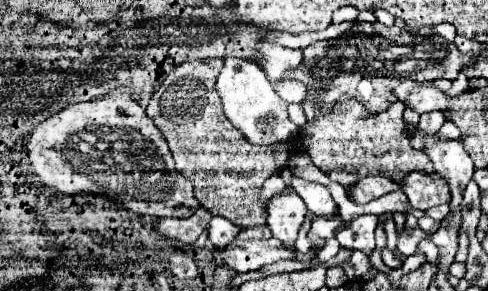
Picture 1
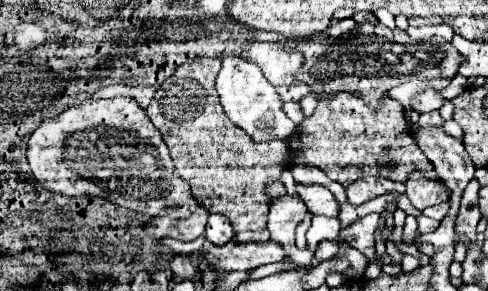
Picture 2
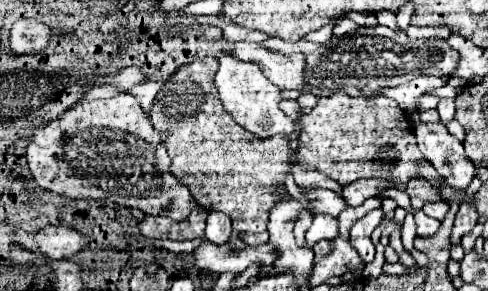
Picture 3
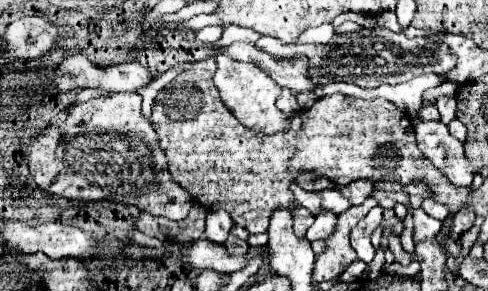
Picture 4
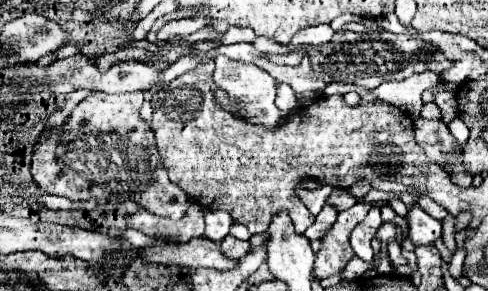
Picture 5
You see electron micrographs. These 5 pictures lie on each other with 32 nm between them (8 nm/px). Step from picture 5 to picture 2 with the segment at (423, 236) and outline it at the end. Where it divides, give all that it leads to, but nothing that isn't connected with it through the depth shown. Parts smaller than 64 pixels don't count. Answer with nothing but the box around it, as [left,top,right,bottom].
[416,214,440,234]

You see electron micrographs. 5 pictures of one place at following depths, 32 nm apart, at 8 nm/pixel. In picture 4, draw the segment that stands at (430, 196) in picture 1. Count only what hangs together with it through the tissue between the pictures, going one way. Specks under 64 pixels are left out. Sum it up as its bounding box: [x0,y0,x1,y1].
[406,184,430,208]

